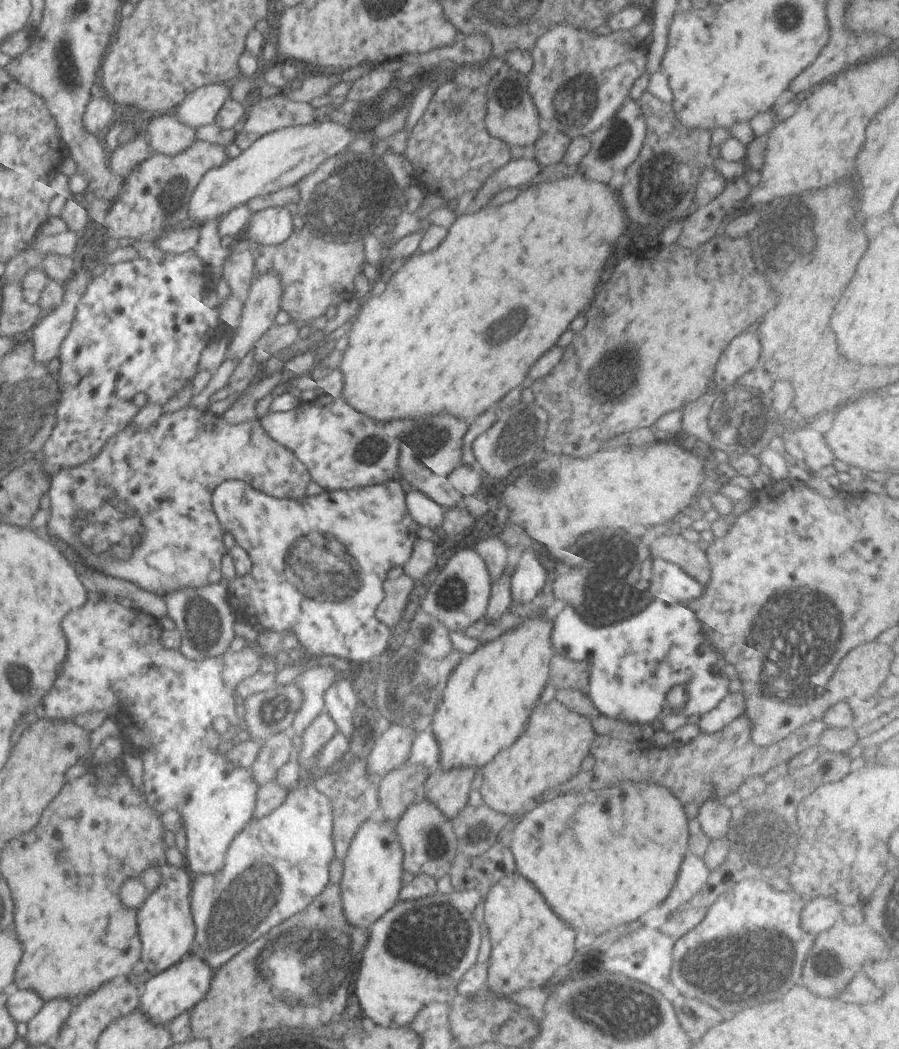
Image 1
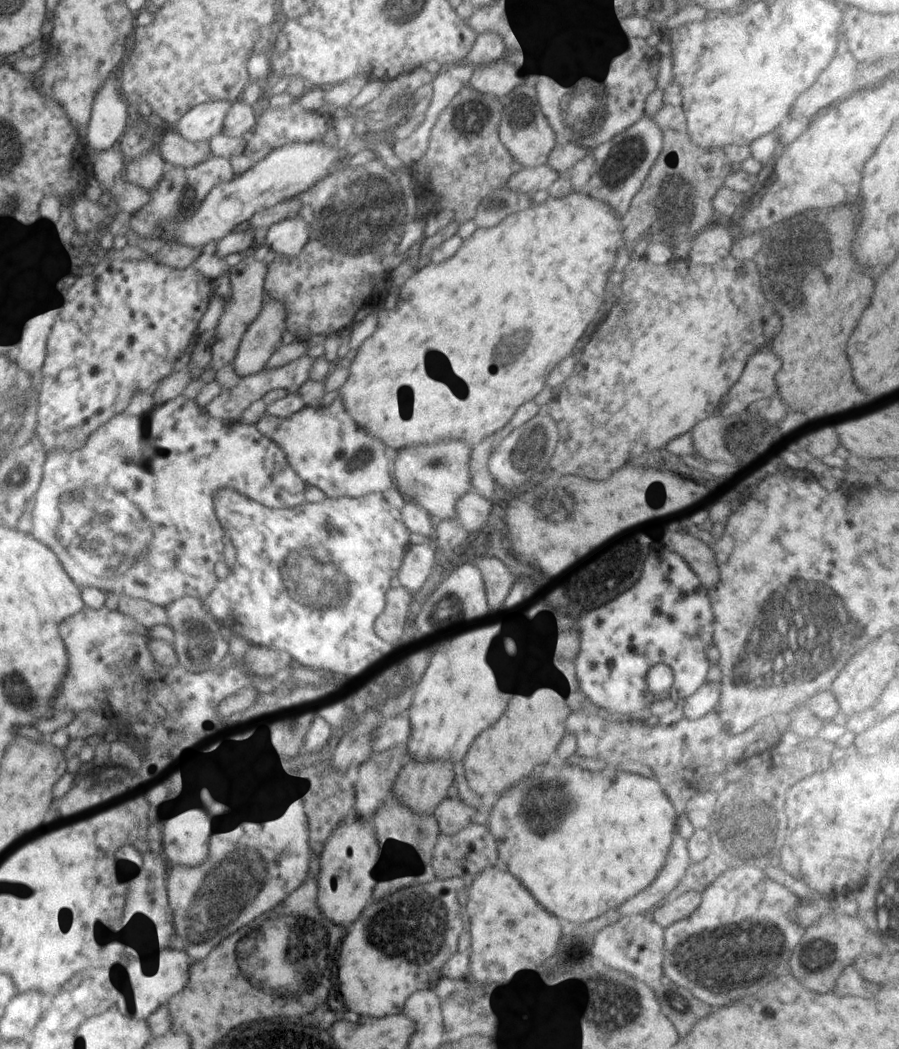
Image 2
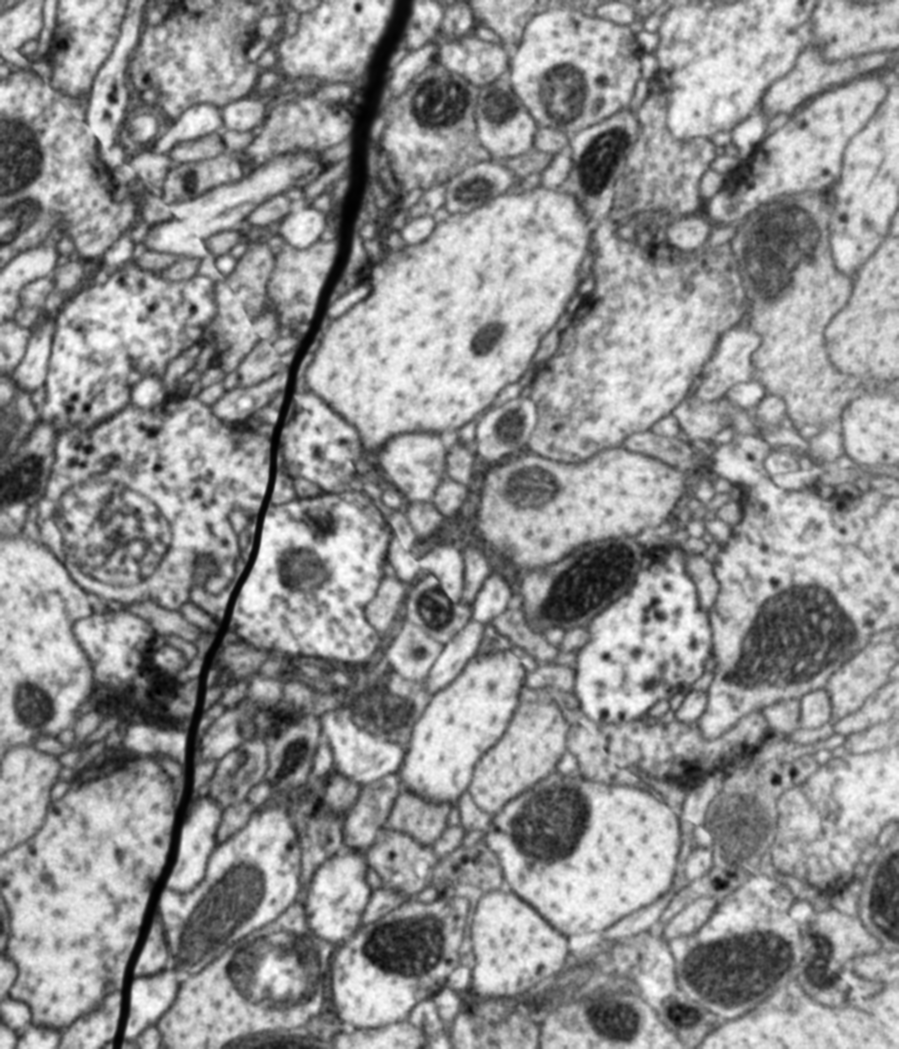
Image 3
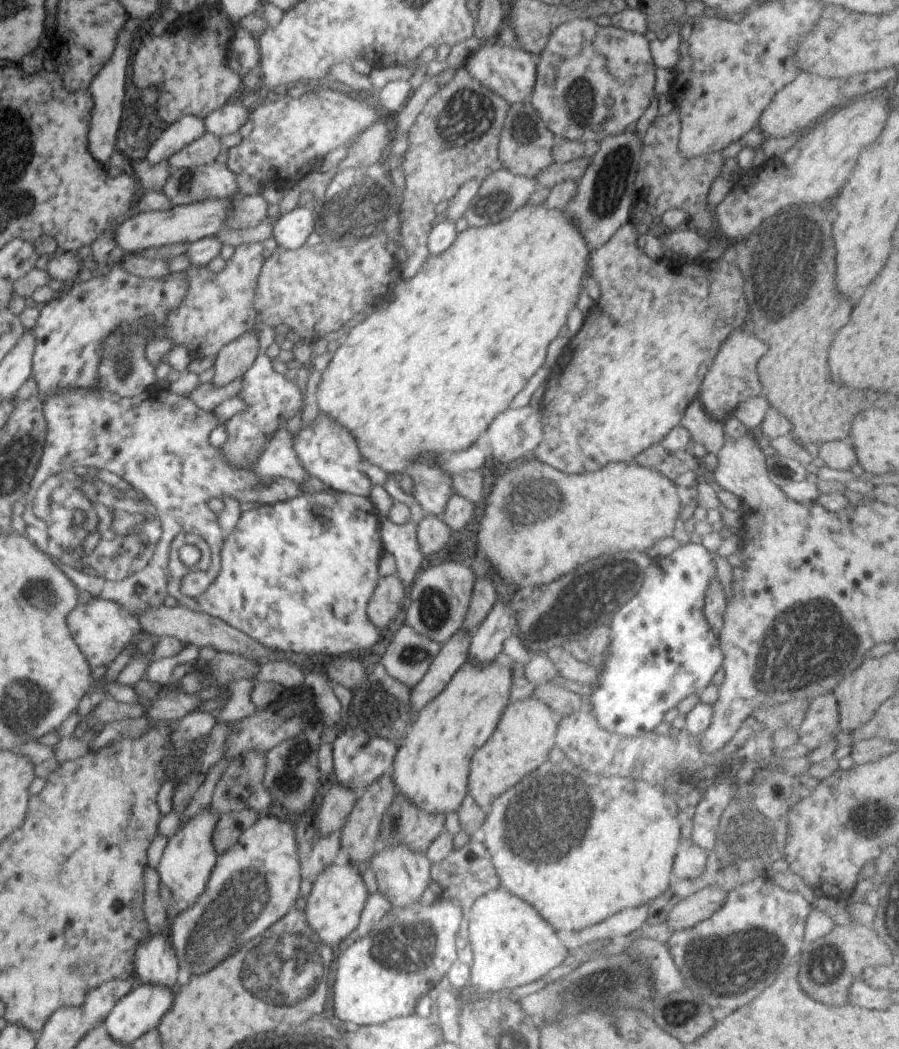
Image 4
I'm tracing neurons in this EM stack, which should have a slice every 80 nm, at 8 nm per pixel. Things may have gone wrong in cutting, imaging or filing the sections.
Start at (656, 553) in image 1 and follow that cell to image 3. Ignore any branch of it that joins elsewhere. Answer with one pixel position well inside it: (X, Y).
(701, 572)

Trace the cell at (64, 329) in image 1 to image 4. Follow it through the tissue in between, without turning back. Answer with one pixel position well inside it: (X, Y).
(17, 367)

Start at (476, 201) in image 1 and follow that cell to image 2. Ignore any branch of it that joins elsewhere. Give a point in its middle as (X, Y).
(527, 181)

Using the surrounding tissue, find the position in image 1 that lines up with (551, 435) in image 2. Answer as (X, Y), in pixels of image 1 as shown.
(536, 419)

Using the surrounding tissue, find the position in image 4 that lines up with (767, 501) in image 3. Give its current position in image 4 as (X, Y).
(776, 509)

